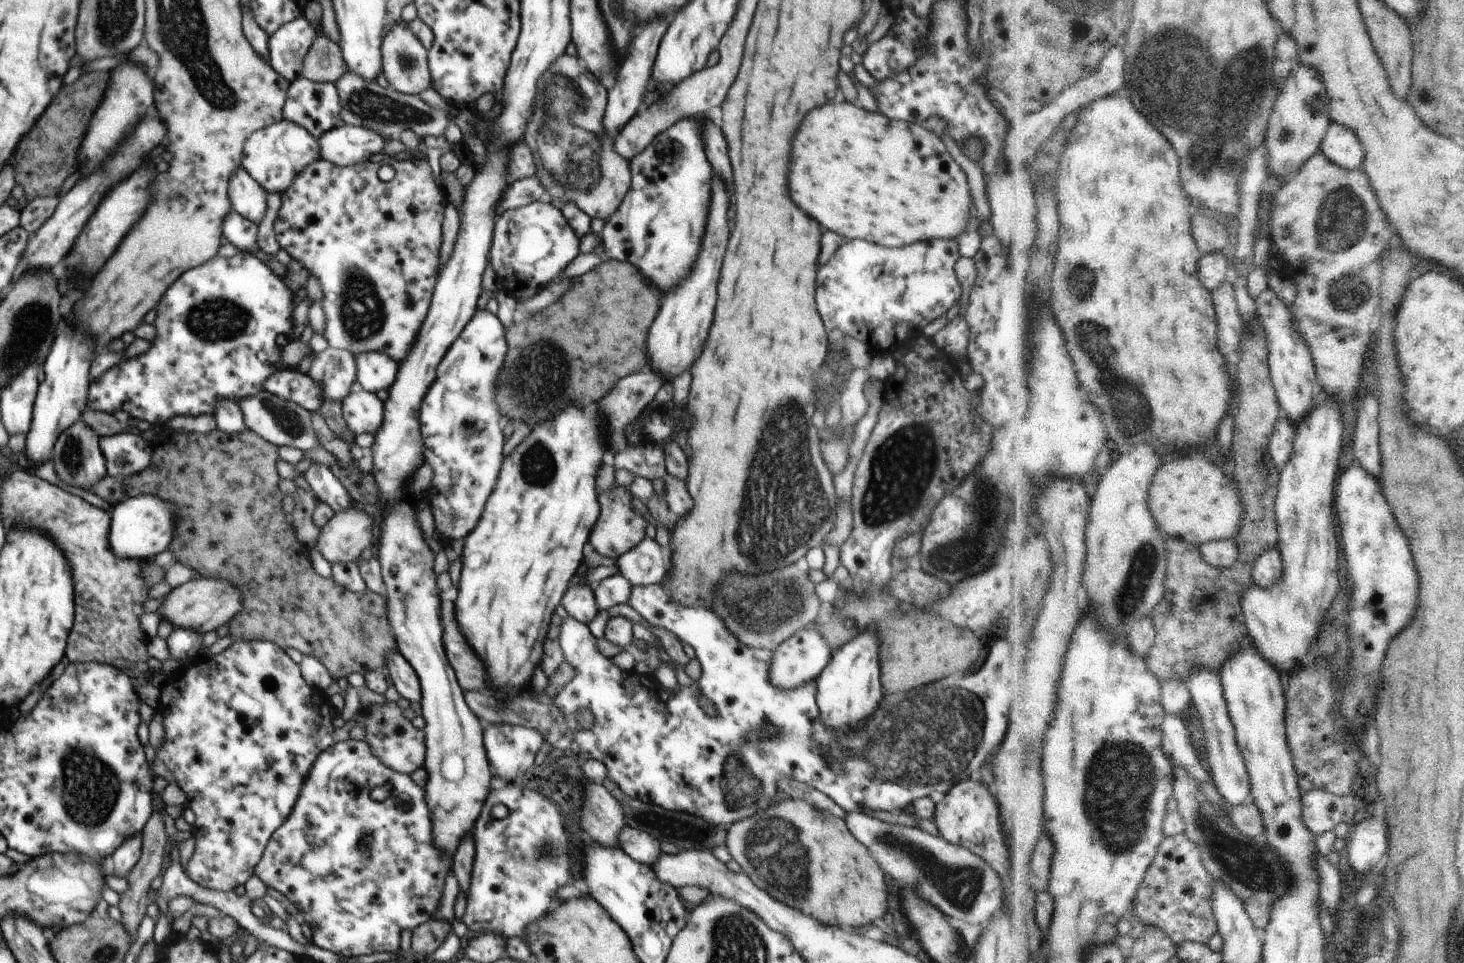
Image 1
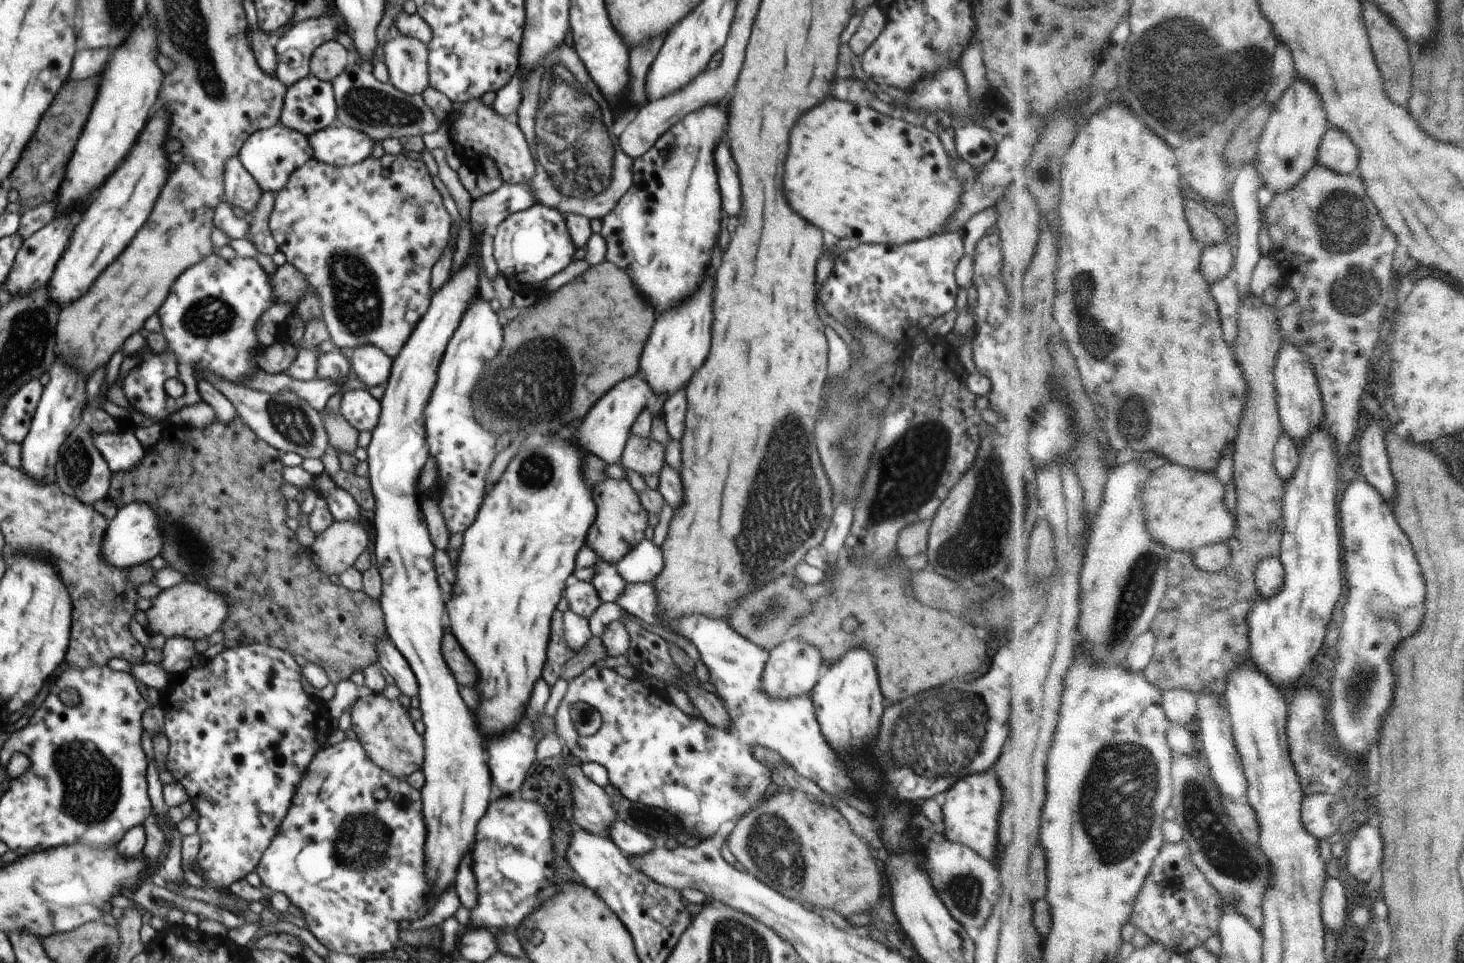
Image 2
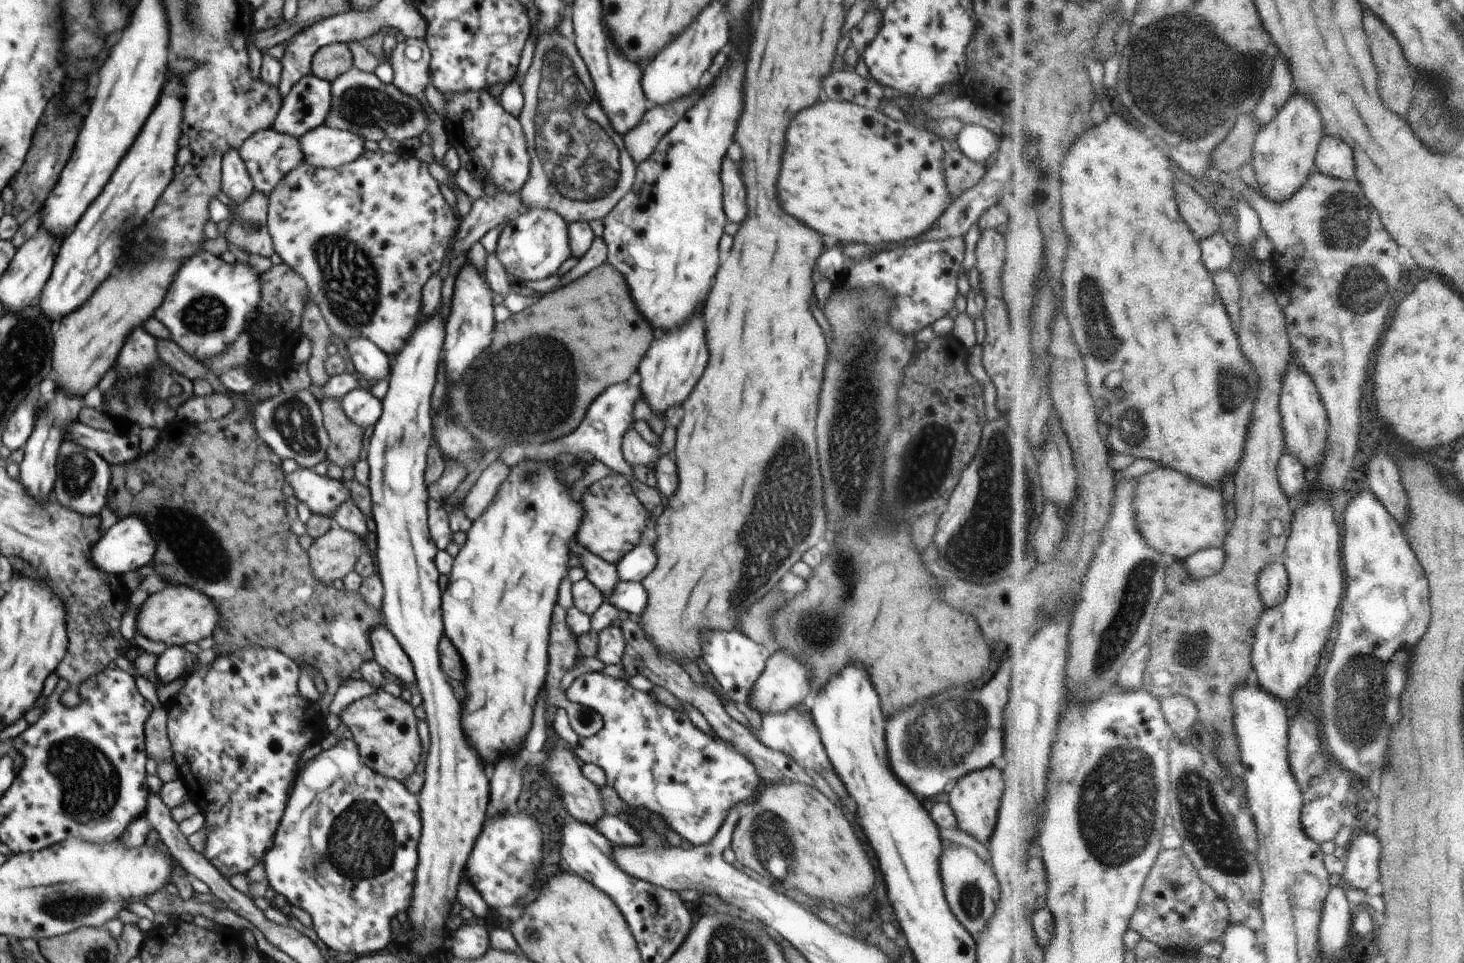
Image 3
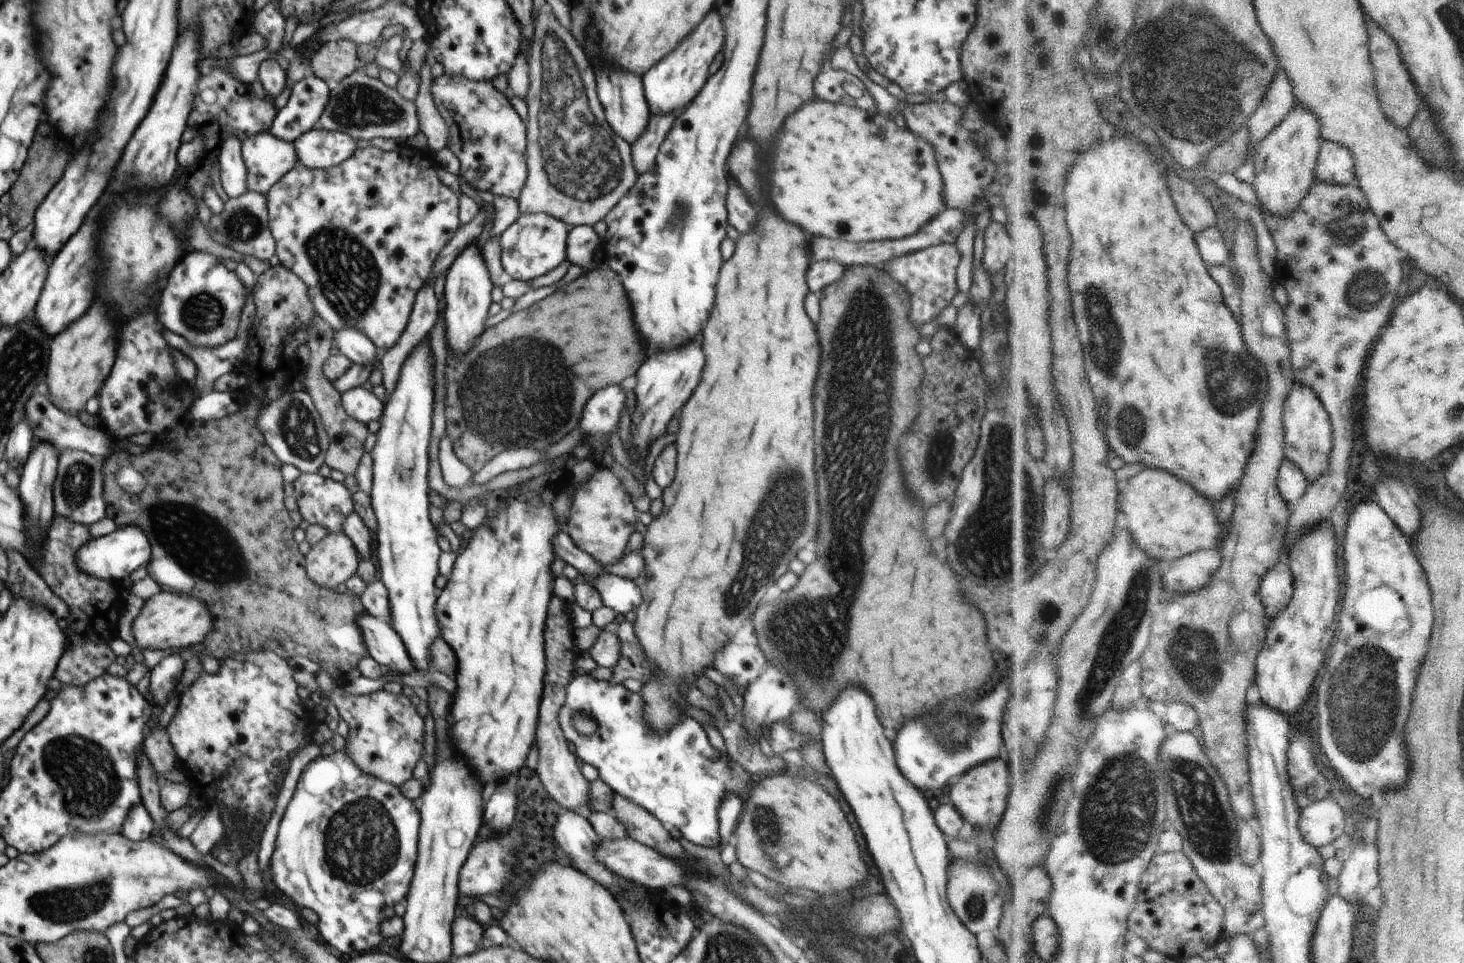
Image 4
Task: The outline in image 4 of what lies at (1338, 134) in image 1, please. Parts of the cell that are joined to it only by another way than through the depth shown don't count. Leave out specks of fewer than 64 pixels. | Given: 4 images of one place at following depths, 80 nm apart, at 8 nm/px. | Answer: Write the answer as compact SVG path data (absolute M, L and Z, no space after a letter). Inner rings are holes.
M1326 142L1319 156L1317 178L1336 185L1352 184L1356 180L1354 152L1348 146Z

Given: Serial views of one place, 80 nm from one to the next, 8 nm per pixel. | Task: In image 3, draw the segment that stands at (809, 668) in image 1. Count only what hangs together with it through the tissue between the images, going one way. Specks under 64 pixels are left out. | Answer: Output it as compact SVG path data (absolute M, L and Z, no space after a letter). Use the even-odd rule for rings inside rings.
M776 650L767 658L765 669L751 686L747 703L760 714L783 713L800 703L806 703L810 692L809 669L805 661L794 658L789 651Z

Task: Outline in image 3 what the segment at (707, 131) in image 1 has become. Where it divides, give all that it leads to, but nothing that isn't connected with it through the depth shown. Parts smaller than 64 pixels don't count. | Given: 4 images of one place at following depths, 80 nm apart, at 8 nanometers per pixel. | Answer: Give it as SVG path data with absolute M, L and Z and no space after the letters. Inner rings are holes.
M724 158L722 164L722 184L724 184L724 212L730 222L744 222L748 208L746 208L746 188L740 180L738 166L730 160Z

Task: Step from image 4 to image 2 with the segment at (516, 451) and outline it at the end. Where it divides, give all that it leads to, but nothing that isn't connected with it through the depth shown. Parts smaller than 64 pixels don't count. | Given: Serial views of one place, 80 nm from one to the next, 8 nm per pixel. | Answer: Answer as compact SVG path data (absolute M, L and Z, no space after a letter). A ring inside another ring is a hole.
M628 377L614 385L598 402L592 406L588 416L582 420L582 424L574 430L572 440L576 440L576 444L580 444L580 448L584 448L584 452L592 452L596 454L600 460L604 460L606 464L619 464L626 472L626 479L632 485L632 488L640 494L644 489L648 488L642 475L633 470L622 466L622 453L631 435L630 428L634 424L636 418L641 411L654 400L654 394L648 383L644 379Z

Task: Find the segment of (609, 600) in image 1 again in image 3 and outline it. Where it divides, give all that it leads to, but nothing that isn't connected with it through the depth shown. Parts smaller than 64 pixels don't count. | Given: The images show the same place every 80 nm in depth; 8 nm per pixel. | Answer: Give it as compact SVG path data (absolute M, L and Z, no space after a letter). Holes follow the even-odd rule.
M570 540L568 546L570 546L570 554L580 558L580 567L586 571L585 578L598 588L607 600L616 583L620 582L615 565L602 560L589 550L584 550L574 540Z

